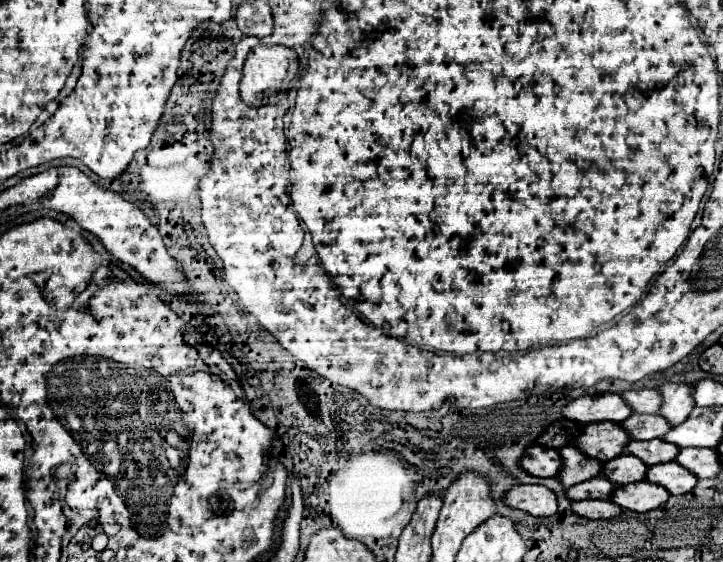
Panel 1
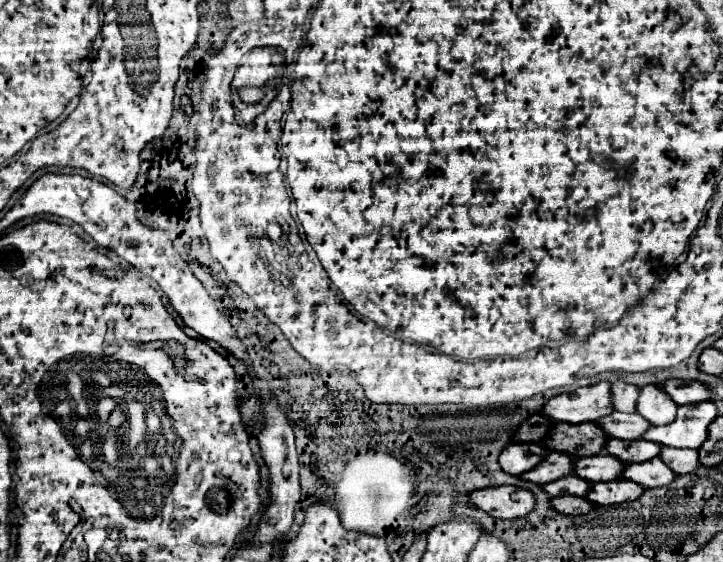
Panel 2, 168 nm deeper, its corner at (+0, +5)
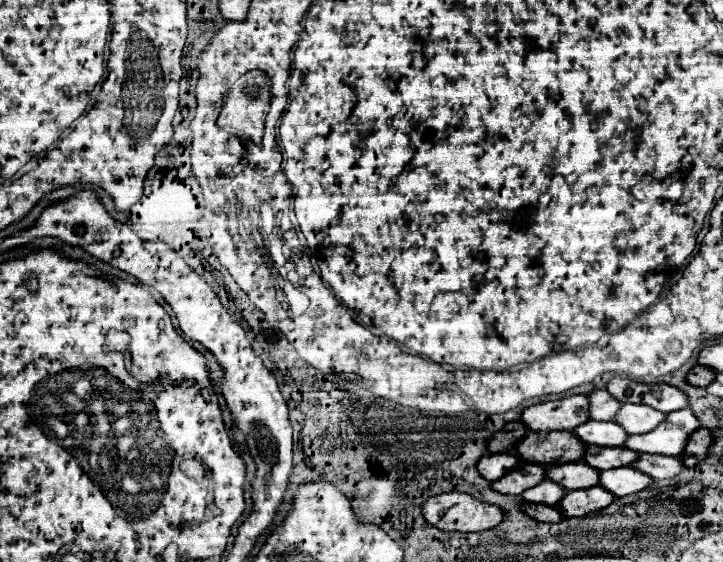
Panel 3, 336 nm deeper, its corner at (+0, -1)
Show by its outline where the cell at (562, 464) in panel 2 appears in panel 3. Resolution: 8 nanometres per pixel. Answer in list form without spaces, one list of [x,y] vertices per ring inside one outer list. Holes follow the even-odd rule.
[[[522,463],[520,469],[514,469],[512,473],[508,473],[508,477],[502,477],[500,481],[496,481],[492,485],[496,485],[496,491],[500,491],[500,493],[520,495],[522,491],[542,483],[544,479],[546,479],[546,467],[544,465]]]

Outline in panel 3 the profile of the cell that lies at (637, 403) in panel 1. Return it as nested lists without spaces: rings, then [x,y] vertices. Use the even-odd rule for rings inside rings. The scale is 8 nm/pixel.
[[[596,389],[590,395],[590,419],[596,421],[614,421],[622,403],[612,397],[606,389]]]

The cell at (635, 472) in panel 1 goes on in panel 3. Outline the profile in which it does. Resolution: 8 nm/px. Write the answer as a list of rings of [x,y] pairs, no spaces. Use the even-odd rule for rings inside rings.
[[[584,461],[564,463],[564,465],[548,467],[548,479],[562,485],[566,491],[590,489],[594,485],[600,485],[600,471],[596,471]]]

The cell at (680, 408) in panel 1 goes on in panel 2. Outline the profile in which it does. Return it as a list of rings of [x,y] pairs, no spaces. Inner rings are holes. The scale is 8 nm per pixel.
[[[646,385],[640,389],[638,401],[636,401],[636,411],[648,419],[652,425],[668,425],[676,419],[676,409],[678,405],[656,385]]]

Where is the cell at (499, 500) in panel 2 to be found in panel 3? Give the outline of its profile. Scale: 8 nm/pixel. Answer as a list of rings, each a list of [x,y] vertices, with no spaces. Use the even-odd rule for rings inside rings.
[[[442,493],[426,501],[422,507],[428,523],[444,531],[484,531],[494,529],[504,521],[504,511],[498,505],[478,501],[468,493]]]

